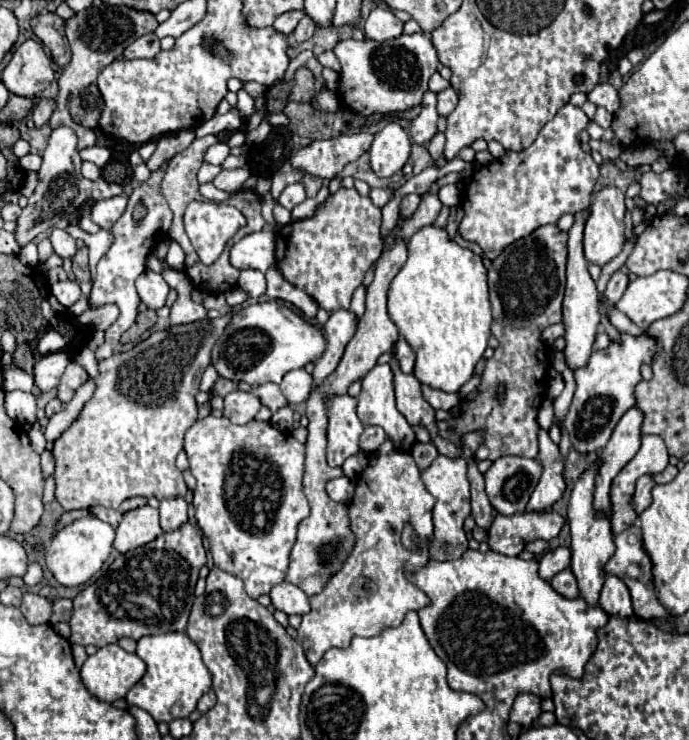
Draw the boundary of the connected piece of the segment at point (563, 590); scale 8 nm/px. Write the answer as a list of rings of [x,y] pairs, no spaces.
[[[565,569],[561,573],[557,573],[553,579],[551,579],[551,587],[561,593],[563,597],[567,599],[575,599],[579,595],[579,589],[577,589],[577,579],[573,575],[571,569]]]

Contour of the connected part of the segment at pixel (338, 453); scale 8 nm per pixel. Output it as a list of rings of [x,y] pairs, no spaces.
[[[349,395],[331,397],[327,405],[329,405],[327,463],[331,467],[341,467],[347,457],[359,451],[359,437],[363,433],[363,423],[355,413],[357,401],[353,397]]]

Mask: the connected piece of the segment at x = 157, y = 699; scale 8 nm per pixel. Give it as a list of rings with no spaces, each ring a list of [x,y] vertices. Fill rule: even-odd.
[[[183,631],[141,637],[137,641],[137,655],[147,663],[147,673],[127,693],[127,703],[145,709],[157,723],[171,723],[177,717],[189,717],[197,707],[199,697],[211,689],[211,673],[201,659],[201,651]]]

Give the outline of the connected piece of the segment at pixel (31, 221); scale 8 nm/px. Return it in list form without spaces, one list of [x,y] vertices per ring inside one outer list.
[[[65,125],[53,129],[53,133],[47,141],[47,149],[43,153],[43,165],[37,171],[37,175],[39,175],[39,183],[37,183],[33,195],[29,197],[29,205],[23,209],[21,217],[17,219],[15,239],[21,247],[27,245],[29,241],[33,241],[33,237],[37,237],[39,233],[55,227],[61,219],[65,219],[77,207],[81,207],[89,197],[91,199],[111,199],[111,197],[123,193],[121,185],[107,183],[105,179],[99,179],[93,183],[81,175],[81,157],[77,151],[77,135],[71,127],[65,127]]]

